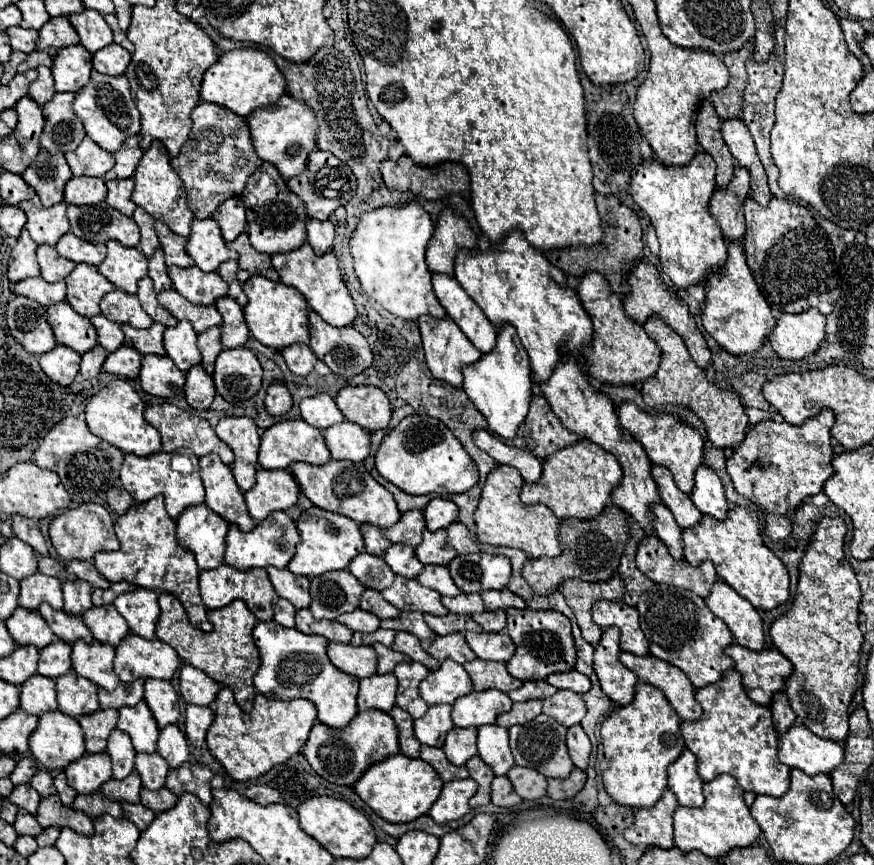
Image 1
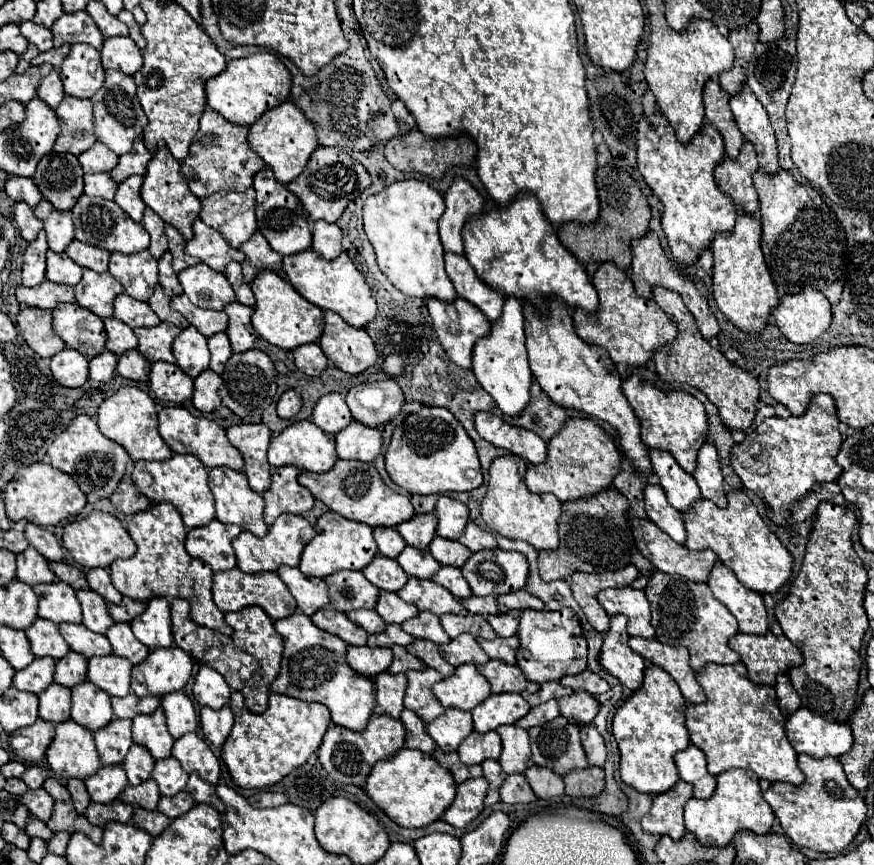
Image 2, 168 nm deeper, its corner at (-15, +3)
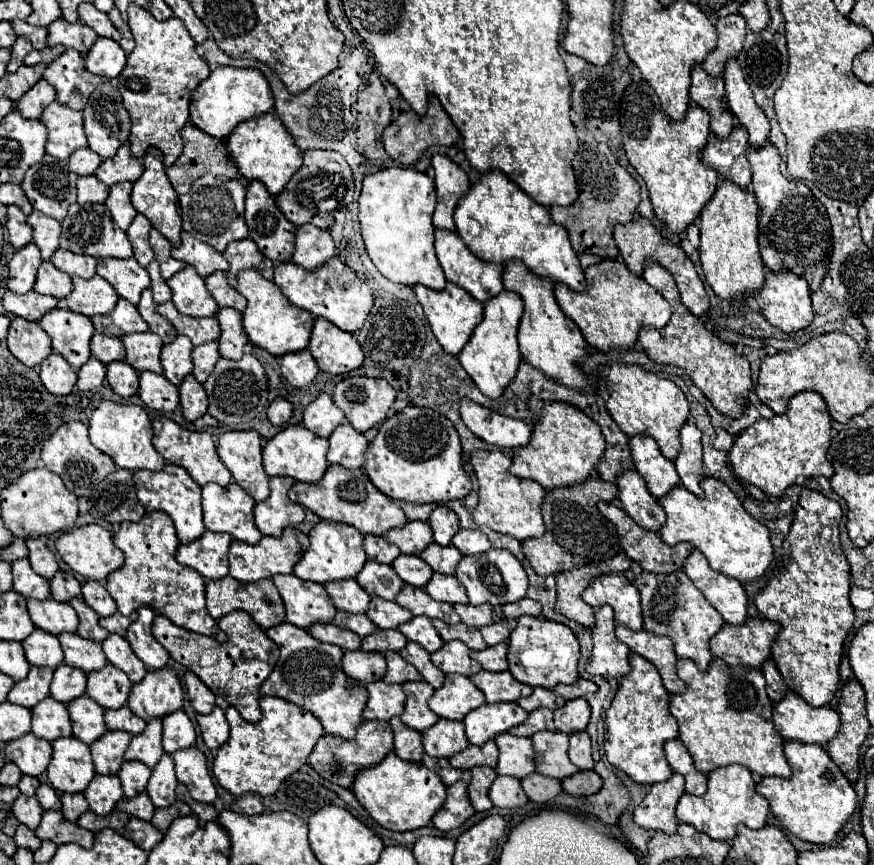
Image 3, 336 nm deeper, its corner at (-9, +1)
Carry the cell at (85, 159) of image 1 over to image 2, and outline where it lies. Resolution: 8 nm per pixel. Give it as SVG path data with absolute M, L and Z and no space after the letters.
M97 141L89 151L79 155L79 163L83 163L85 173L109 173L111 169L115 169L115 163L119 163L119 155L115 155L111 149L107 149L107 145Z

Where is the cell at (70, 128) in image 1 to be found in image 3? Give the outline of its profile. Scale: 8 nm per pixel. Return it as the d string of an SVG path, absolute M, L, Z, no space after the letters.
M53 101L43 109L41 115L43 125L47 127L47 145L45 151L55 159L69 159L69 155L79 149L87 147L85 131L83 131L83 113L73 111L69 107L59 105Z

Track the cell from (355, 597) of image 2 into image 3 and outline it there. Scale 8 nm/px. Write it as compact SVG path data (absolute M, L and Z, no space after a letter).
M355 579L347 581L331 581L325 583L325 589L329 597L333 599L337 611L347 611L347 613L365 613L369 607L369 595L359 587Z

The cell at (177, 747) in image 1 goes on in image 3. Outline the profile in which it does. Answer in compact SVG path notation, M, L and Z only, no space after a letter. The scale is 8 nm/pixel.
M191 747L175 751L171 757L175 761L175 773L179 783L189 789L193 799L201 803L213 803L217 799L217 791L209 775L205 755L197 747Z

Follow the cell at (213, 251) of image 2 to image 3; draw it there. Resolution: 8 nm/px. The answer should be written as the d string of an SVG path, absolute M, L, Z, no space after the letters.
M181 233L181 247L171 249L171 255L187 265L193 265L197 275L201 275L203 279L209 277L215 271L227 271L229 263L227 259L217 253L213 247L209 247L207 243L197 241L195 237L191 237L189 233Z

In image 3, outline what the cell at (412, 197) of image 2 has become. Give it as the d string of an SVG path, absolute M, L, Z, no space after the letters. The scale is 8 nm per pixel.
M387 167L363 179L359 197L359 221L367 253L375 267L391 281L403 285L425 285L441 291L445 275L433 247L433 211L437 195L429 175L411 167Z

